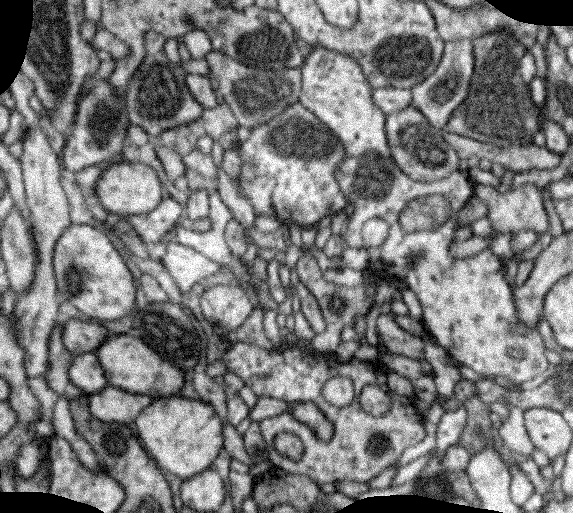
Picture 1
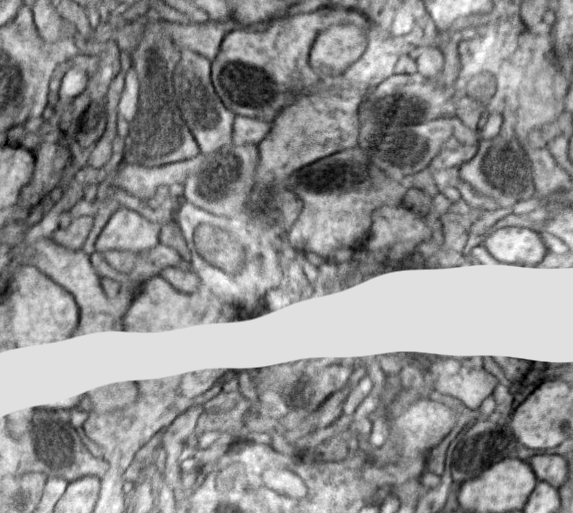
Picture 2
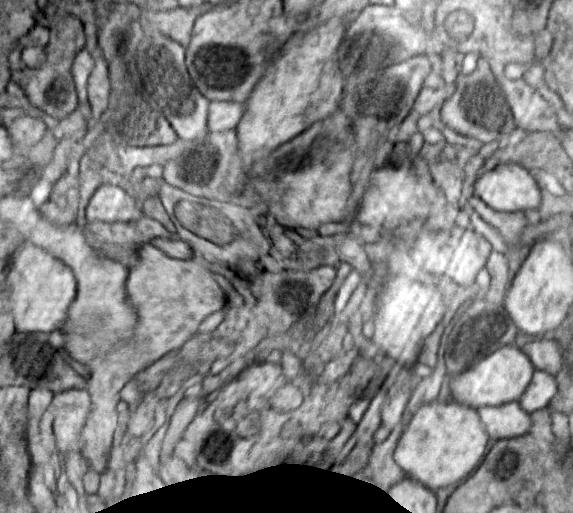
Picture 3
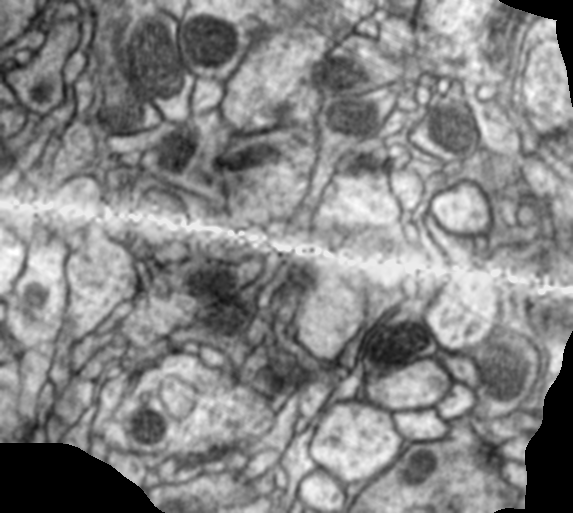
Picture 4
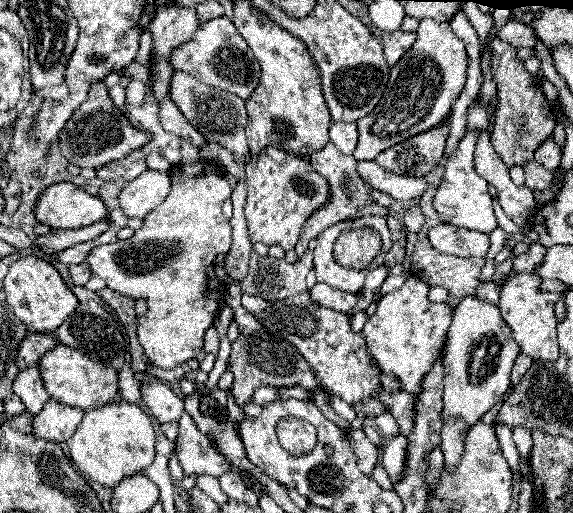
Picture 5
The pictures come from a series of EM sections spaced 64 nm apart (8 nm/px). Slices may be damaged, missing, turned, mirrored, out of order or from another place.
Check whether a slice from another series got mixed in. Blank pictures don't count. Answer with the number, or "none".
none

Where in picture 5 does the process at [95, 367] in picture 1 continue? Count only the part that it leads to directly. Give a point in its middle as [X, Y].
[28, 386]

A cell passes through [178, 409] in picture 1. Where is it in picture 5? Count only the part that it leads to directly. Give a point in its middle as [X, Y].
[117, 443]

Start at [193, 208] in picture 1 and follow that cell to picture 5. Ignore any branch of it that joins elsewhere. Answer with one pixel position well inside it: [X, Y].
[144, 194]

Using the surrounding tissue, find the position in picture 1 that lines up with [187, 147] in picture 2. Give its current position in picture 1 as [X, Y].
[458, 125]

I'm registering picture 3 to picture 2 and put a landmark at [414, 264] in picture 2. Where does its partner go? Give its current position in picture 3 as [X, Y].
[412, 229]

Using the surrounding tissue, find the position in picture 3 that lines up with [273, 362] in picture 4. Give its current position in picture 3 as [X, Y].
[351, 368]

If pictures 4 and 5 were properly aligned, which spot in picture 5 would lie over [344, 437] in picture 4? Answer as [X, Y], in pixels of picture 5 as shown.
[122, 443]

